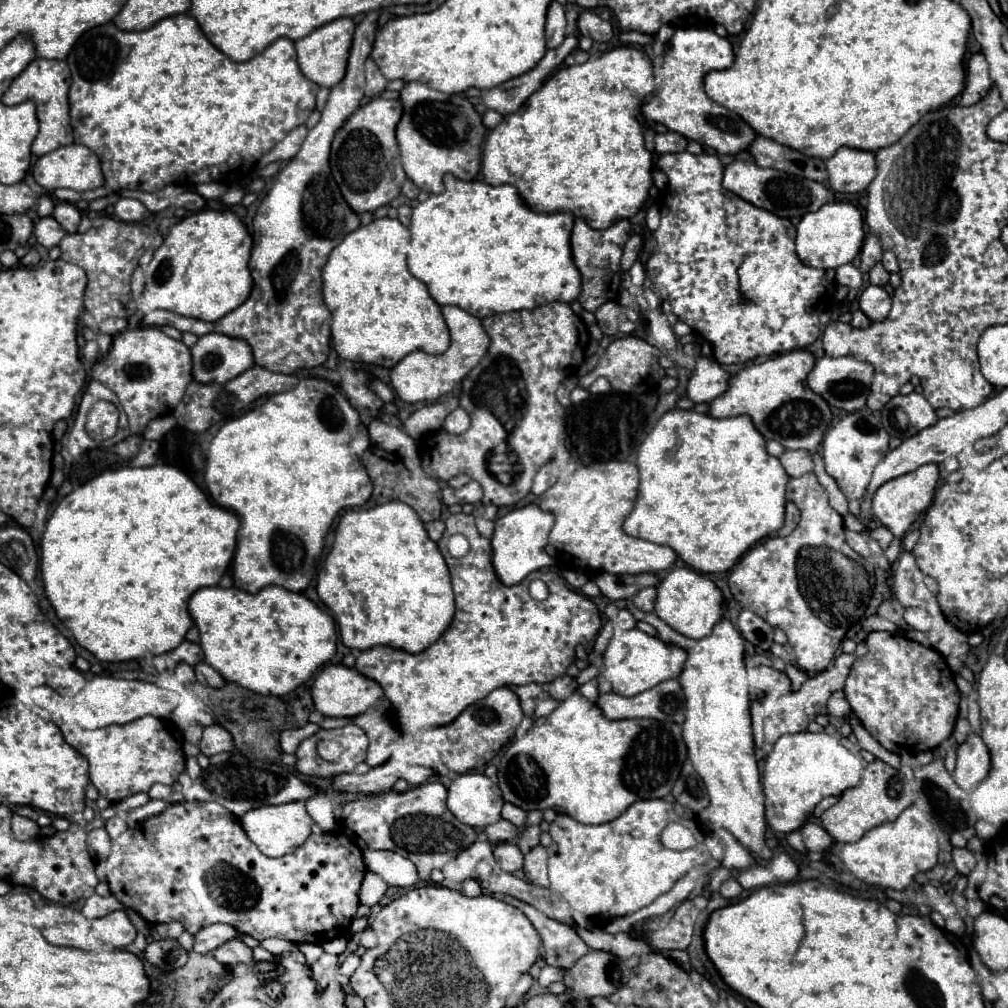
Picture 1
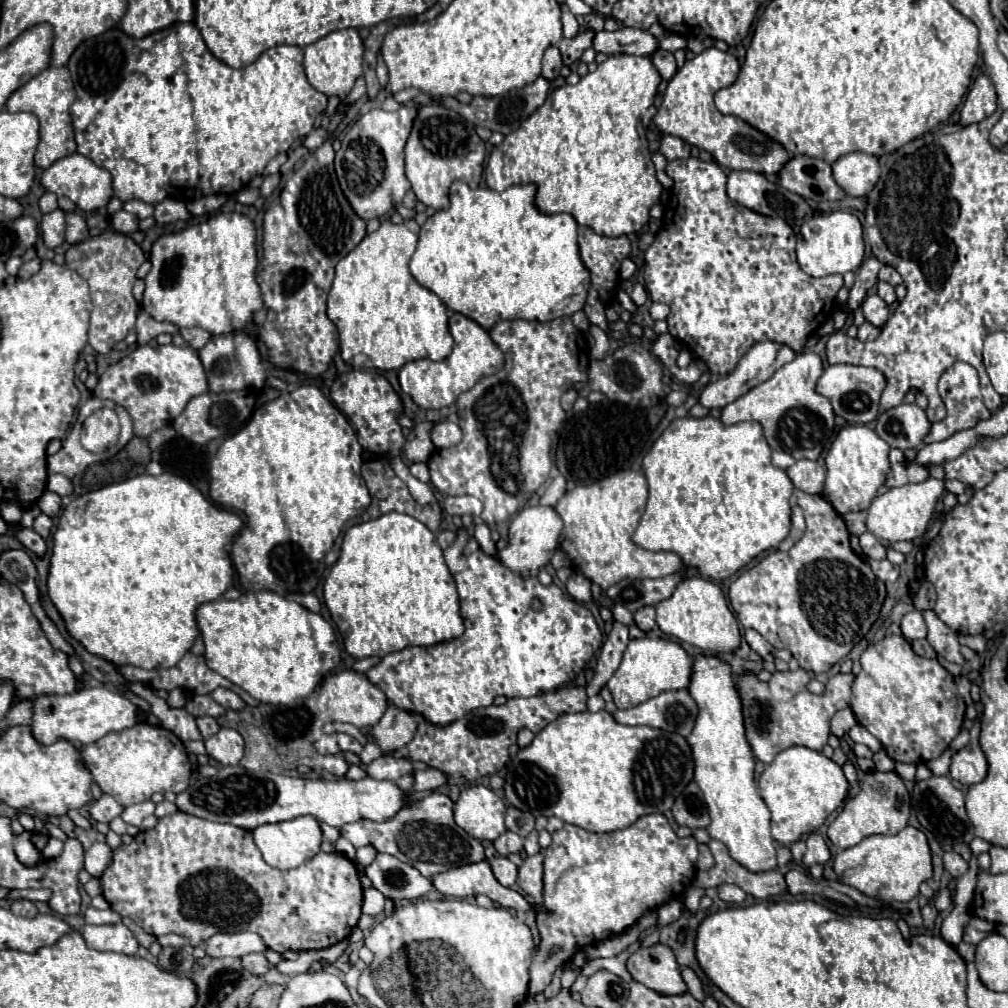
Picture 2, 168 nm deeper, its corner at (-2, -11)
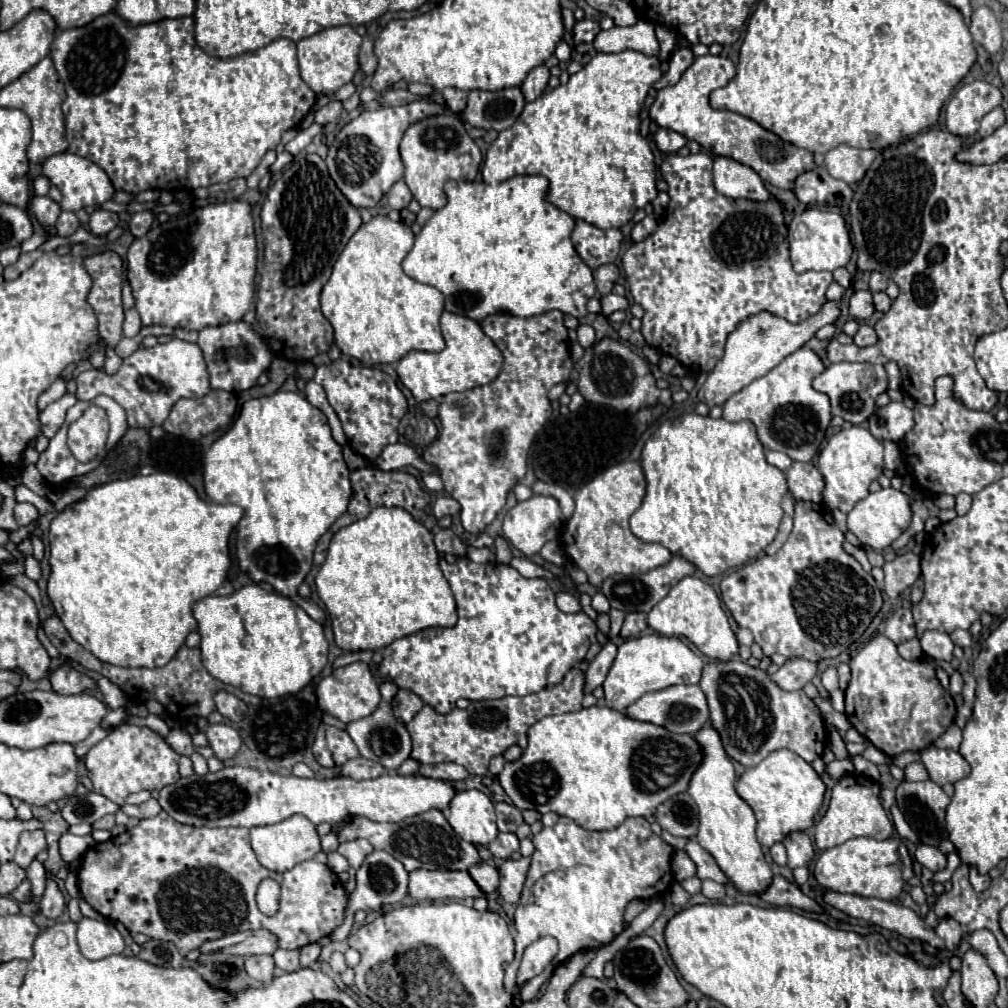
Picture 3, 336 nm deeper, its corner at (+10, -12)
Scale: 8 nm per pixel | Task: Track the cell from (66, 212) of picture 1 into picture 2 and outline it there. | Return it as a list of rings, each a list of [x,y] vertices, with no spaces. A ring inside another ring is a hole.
[[[67,213],[67,233],[65,233],[65,239],[69,243],[79,243],[79,241],[85,241],[89,237],[89,229],[87,229],[87,223],[83,219],[81,213]]]

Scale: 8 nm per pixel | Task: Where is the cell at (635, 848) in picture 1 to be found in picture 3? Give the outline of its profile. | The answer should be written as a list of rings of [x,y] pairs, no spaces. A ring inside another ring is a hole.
[[[641,816],[627,818],[621,826],[603,832],[589,832],[569,818],[559,818],[555,826],[535,834],[533,844],[535,852],[525,890],[515,910],[515,960],[505,970],[505,990],[515,986],[515,972],[527,944],[541,936],[553,936],[559,942],[559,952],[539,976],[521,986],[523,1002],[537,996],[555,966],[565,958],[579,950],[605,946],[619,936],[623,932],[623,912],[631,900],[657,900],[673,884],[673,846],[653,834],[649,822]]]

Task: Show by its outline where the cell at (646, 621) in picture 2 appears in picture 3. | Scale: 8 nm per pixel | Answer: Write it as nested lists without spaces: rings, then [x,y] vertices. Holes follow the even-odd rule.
[[[631,612],[631,614],[625,616],[623,628],[621,628],[621,636],[623,638],[635,638],[635,636],[641,636],[645,632],[649,632],[649,626],[645,622],[645,614]]]

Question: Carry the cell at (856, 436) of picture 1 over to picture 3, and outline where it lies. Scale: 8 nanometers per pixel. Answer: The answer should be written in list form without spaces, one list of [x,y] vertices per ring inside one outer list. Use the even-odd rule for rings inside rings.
[[[849,426],[841,428],[837,434],[833,434],[825,448],[819,452],[819,472],[825,480],[823,490],[823,506],[829,510],[841,510],[851,512],[853,506],[863,500],[869,494],[869,484],[877,480],[883,472],[883,444],[875,440],[869,430],[861,426]]]

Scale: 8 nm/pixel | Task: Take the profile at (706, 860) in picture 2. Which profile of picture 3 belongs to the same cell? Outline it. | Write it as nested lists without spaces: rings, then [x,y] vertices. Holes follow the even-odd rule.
[[[679,850],[675,856],[673,856],[673,876],[675,880],[685,880],[685,878],[691,878],[695,876],[697,872],[697,866],[693,866],[693,860],[687,856],[685,850]]]

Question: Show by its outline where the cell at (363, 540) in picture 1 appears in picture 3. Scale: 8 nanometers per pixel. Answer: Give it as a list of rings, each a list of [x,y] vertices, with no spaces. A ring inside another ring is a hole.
[[[375,508],[367,518],[363,520],[357,520],[345,528],[341,528],[333,538],[331,538],[331,544],[329,544],[329,552],[327,552],[327,558],[323,562],[323,566],[319,568],[317,576],[315,576],[315,586],[317,586],[317,594],[319,598],[323,600],[325,608],[327,608],[327,614],[331,618],[331,626],[333,626],[333,634],[335,634],[335,644],[343,650],[343,652],[357,652],[357,650],[379,650],[379,648],[385,648],[389,646],[393,640],[399,640],[399,638],[405,638],[405,636],[411,636],[419,630],[427,630],[427,628],[453,628],[457,624],[457,608],[455,608],[455,598],[449,590],[449,584],[447,580],[443,578],[441,574],[441,568],[437,564],[439,560],[439,554],[433,546],[433,534],[423,526],[419,524],[417,520],[413,520],[413,516],[407,512],[407,510],[401,510],[401,508]]]

